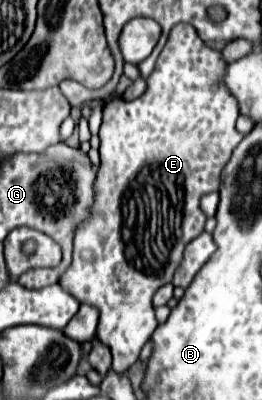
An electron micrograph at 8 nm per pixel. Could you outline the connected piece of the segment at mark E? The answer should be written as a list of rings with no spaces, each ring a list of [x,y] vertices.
[[[180,23],[170,31],[168,43],[162,49],[154,71],[150,73],[150,77],[146,79],[148,87],[144,91],[144,95],[140,95],[134,101],[124,101],[122,97],[116,97],[112,101],[108,101],[104,105],[104,117],[102,117],[102,127],[100,127],[100,167],[98,167],[98,175],[94,181],[94,203],[90,207],[90,215],[76,227],[74,231],[74,253],[72,253],[72,265],[64,271],[64,275],[58,279],[58,283],[70,293],[74,295],[74,299],[78,299],[80,303],[88,303],[92,307],[98,307],[100,313],[100,321],[98,321],[98,331],[96,331],[96,339],[106,345],[112,353],[112,369],[118,373],[124,373],[130,365],[134,365],[138,361],[138,355],[144,347],[144,343],[152,337],[158,321],[154,317],[154,307],[152,307],[152,295],[166,283],[172,281],[172,275],[178,267],[178,261],[182,261],[182,251],[184,247],[198,237],[204,231],[204,223],[206,223],[206,215],[202,215],[200,209],[200,197],[210,193],[210,191],[218,191],[218,183],[220,183],[220,173],[222,167],[228,163],[234,147],[242,141],[244,135],[240,135],[236,131],[236,119],[238,119],[238,101],[224,89],[222,83],[222,75],[224,75],[224,67],[226,63],[222,61],[220,53],[206,47],[200,37],[196,35],[196,31],[186,25]]]

